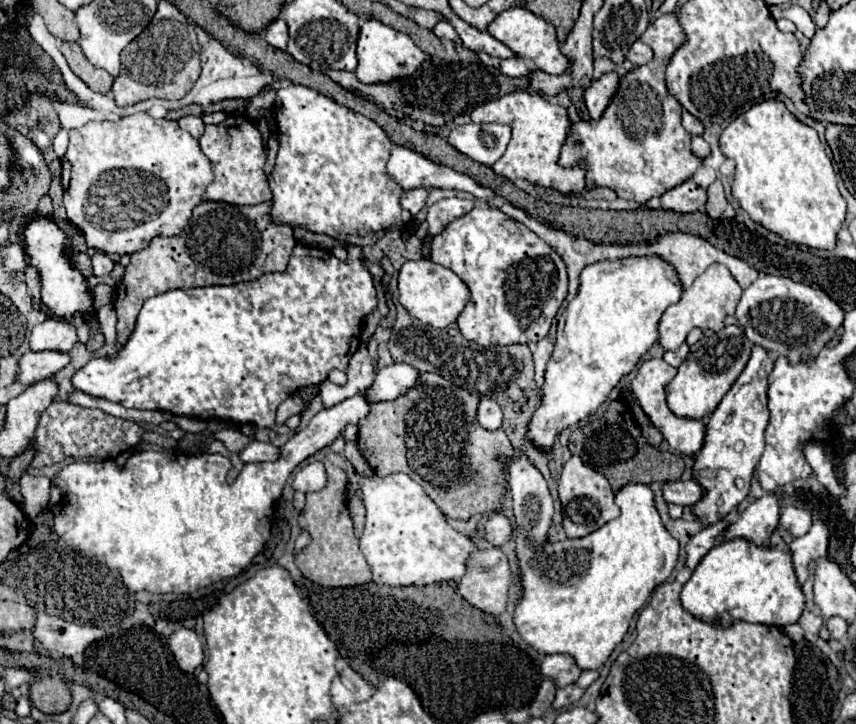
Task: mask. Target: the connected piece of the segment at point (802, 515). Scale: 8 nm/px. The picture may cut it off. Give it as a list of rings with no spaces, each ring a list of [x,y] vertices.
[[[784,506],[780,516],[780,528],[794,536],[804,536],[812,528],[812,512],[796,506]]]

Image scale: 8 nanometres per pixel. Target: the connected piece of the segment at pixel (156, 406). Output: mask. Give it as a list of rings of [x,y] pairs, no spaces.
[[[298,244],[292,250],[292,262],[288,262],[288,268],[280,274],[268,274],[262,276],[260,280],[248,282],[248,284],[234,284],[234,286],[206,286],[206,288],[188,288],[188,290],[172,290],[164,292],[160,296],[154,296],[144,302],[134,334],[126,342],[126,346],[114,356],[114,358],[94,358],[90,360],[84,368],[80,368],[72,384],[74,388],[80,388],[82,392],[98,398],[106,398],[110,402],[118,402],[124,408],[136,408],[136,410],[162,410],[162,412],[172,412],[178,416],[196,416],[200,420],[210,420],[210,418],[220,418],[220,420],[234,420],[238,424],[252,424],[256,428],[272,428],[276,424],[276,410],[278,406],[294,394],[298,388],[304,386],[318,386],[328,378],[328,372],[338,368],[342,372],[348,370],[350,356],[358,348],[358,330],[362,320],[372,314],[378,308],[378,298],[376,298],[376,288],[370,270],[364,264],[364,252],[360,246],[348,246],[348,262],[342,262],[334,258],[330,252],[316,250],[316,248],[306,248]]]

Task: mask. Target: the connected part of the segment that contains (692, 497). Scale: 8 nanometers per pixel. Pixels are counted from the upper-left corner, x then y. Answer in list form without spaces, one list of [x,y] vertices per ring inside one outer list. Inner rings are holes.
[[[678,480],[678,482],[668,482],[664,486],[664,500],[680,506],[694,506],[698,500],[702,500],[704,488],[696,480]]]

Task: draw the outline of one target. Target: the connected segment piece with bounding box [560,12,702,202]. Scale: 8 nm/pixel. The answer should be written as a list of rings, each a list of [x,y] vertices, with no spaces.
[[[672,12],[672,14],[664,14],[664,16],[656,18],[644,32],[642,40],[654,50],[654,60],[650,64],[638,66],[634,72],[622,76],[620,88],[600,120],[578,122],[572,126],[570,138],[564,144],[562,156],[560,156],[560,164],[564,164],[564,166],[574,166],[580,160],[584,160],[588,164],[588,172],[586,172],[588,188],[590,186],[606,186],[606,188],[614,190],[618,194],[618,198],[636,200],[636,202],[648,202],[654,196],[662,196],[666,190],[692,178],[696,168],[702,164],[702,160],[692,152],[690,132],[684,130],[684,126],[680,122],[682,106],[668,92],[666,80],[664,80],[664,70],[666,70],[674,50],[684,42],[684,32],[680,28],[678,14]]]

